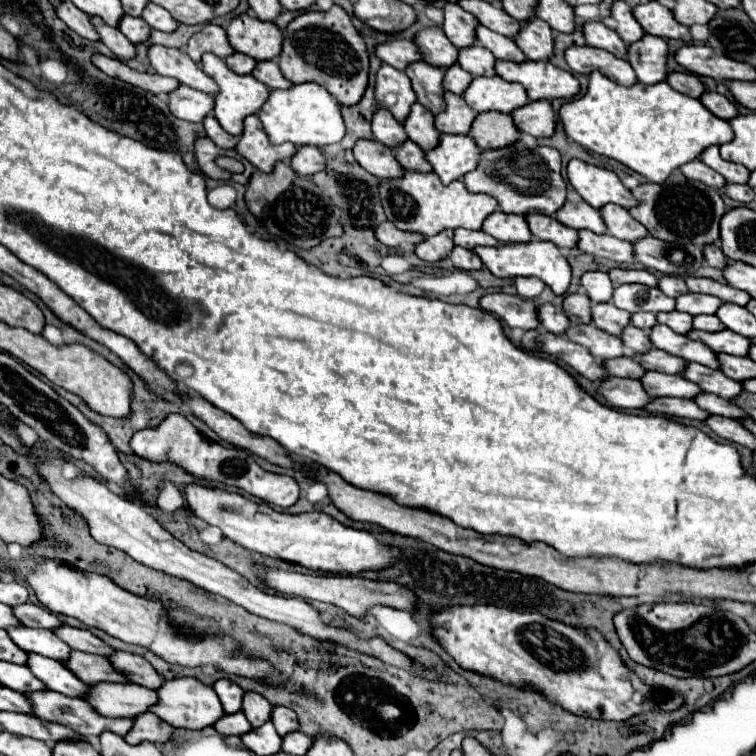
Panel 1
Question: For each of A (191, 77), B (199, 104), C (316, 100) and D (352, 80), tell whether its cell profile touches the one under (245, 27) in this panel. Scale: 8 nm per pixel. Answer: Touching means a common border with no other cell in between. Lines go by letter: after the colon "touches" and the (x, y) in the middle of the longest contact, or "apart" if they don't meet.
A: apart
B: apart
C: apart
D: touches (281, 45)

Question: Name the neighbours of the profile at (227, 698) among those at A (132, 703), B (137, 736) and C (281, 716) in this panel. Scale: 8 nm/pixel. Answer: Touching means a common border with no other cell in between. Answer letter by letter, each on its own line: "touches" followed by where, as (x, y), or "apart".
A: apart
B: apart
C: apart

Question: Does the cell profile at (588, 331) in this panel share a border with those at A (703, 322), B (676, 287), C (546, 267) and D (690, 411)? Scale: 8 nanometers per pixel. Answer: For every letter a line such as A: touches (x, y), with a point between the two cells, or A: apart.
A: apart
B: apart
C: apart
D: apart

